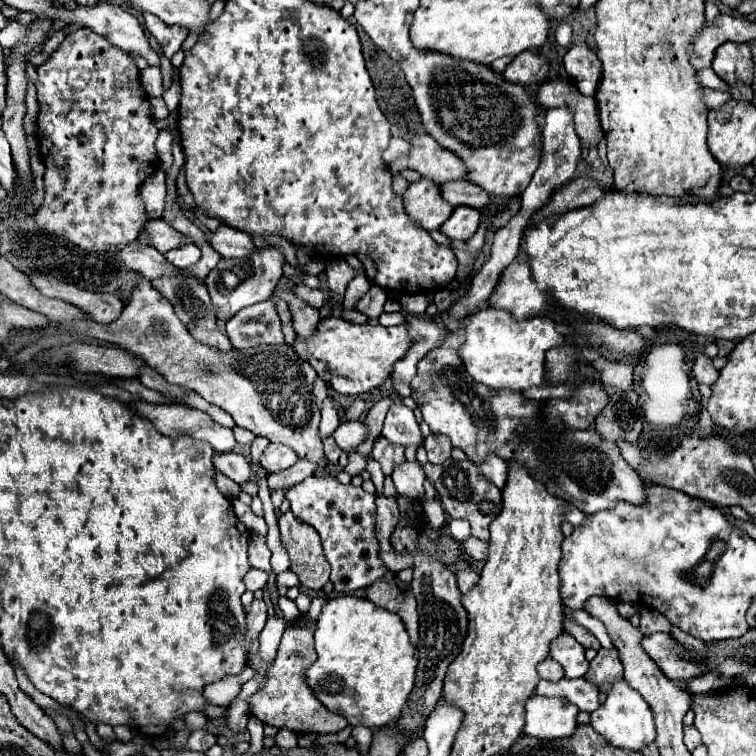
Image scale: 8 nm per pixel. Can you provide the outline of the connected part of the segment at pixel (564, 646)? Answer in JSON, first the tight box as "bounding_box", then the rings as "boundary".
{"bounding_box":[550,632,588,678],"boundary":[[[562,632],[552,640],[550,656],[564,668],[566,678],[582,678],[588,672],[588,660],[584,656],[584,646],[570,638],[570,634]]]}

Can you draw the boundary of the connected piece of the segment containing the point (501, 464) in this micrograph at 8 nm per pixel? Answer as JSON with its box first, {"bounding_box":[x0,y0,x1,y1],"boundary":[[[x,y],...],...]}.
{"bounding_box":[478,454,508,488],"boundary":[[[490,454],[490,458],[486,458],[486,462],[478,464],[478,468],[490,482],[494,482],[498,488],[504,488],[506,480],[508,480],[508,462],[506,460]]]}

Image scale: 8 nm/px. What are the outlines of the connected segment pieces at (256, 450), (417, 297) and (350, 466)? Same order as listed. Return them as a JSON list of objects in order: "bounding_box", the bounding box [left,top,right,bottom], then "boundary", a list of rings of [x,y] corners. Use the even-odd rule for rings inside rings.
[{"bounding_box":[252,438,268,466],"boundary":[[[256,438],[256,440],[252,442],[252,462],[254,462],[256,466],[260,466],[260,456],[262,456],[262,452],[266,450],[266,446],[268,446],[268,440],[266,440],[266,438]]]},{"bounding_box":[400,292,428,314],"boundary":[[[422,292],[420,294],[406,294],[400,298],[400,302],[402,302],[402,310],[408,314],[424,314],[426,306],[428,306],[428,300]]]},{"bounding_box":[346,452,366,476],"boundary":[[[350,452],[350,454],[348,454],[346,472],[348,472],[350,476],[356,476],[356,474],[360,474],[364,468],[366,468],[366,458],[364,458],[362,454],[358,454],[358,452]]]}]

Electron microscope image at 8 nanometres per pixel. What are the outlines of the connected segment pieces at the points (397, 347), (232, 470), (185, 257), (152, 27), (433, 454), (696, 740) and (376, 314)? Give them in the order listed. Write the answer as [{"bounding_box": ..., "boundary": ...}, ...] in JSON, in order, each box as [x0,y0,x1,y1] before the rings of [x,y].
[{"bounding_box":[292,316,410,396],"boundary":[[[328,316],[318,322],[310,338],[296,336],[292,348],[332,390],[346,396],[358,396],[380,386],[390,376],[392,364],[400,360],[410,348],[410,338],[406,324],[384,328],[380,324],[366,322],[360,326],[336,316]]]},{"bounding_box":[214,452,252,484],"boundary":[[[226,452],[226,454],[218,454],[214,456],[214,466],[216,470],[220,470],[222,474],[226,474],[228,478],[232,478],[238,484],[250,482],[252,476],[252,466],[250,462],[238,454],[238,452]]]},{"bounding_box":[164,242,200,270],"boundary":[[[186,242],[186,244],[180,246],[178,250],[170,250],[170,252],[166,252],[164,256],[166,256],[166,260],[168,260],[170,264],[174,264],[174,266],[180,268],[180,270],[186,270],[186,268],[194,266],[194,264],[198,262],[198,258],[200,258],[198,248],[196,248],[192,242]]]},{"bounding_box":[143,14,188,58],"boundary":[[[143,14],[144,26],[148,28],[148,32],[158,40],[158,44],[162,46],[164,50],[164,56],[166,58],[172,58],[182,42],[186,40],[188,36],[188,30],[182,28],[182,26],[166,26],[162,20],[158,20],[154,14]]]},{"bounding_box":[424,434,452,464],"boundary":[[[430,434],[424,440],[424,448],[428,452],[428,462],[430,464],[444,464],[450,458],[450,452],[452,452],[450,440],[442,434]]]},{"bounding_box":[684,726,700,750],"boundary":[[[686,726],[684,728],[684,744],[688,750],[694,750],[700,744],[700,732],[696,726]]]},{"bounding_box":[356,284,388,322],"boundary":[[[372,284],[370,290],[356,302],[356,310],[366,314],[370,318],[370,322],[376,322],[380,318],[380,314],[384,312],[382,306],[384,306],[386,298],[388,298],[386,290],[382,286],[378,286],[378,284]]]}]

